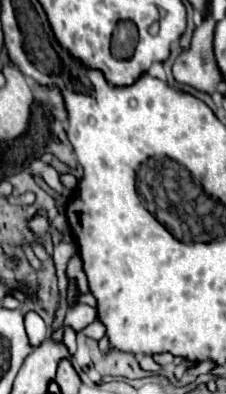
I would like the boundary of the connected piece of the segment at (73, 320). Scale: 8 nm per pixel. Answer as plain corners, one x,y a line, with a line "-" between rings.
78,304
74,307
69,307
62,327
58,329
58,333
54,333
54,339
60,339
62,337
62,331
67,326
72,327
75,331
80,331
96,320
97,312
89,305

